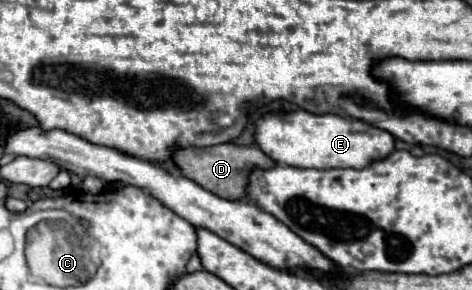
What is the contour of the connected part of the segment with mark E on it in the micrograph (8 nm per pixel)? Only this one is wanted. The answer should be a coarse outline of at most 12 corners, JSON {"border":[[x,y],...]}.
{"border":[[266,113],[254,145],[304,169],[362,169],[394,151],[364,121]]}

